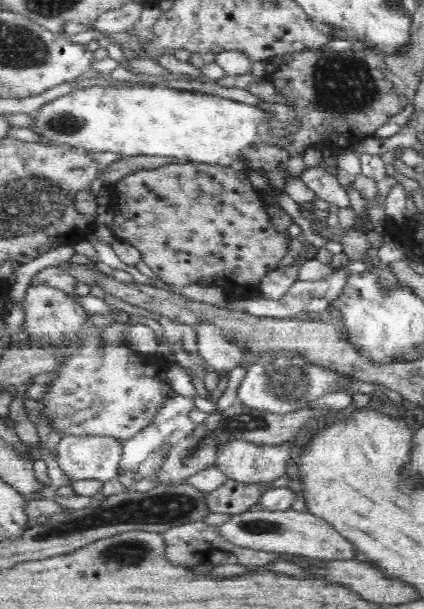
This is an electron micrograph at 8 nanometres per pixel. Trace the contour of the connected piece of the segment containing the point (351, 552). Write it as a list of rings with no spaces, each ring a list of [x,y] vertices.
[[[253,509],[232,515],[228,522],[219,526],[225,538],[243,548],[257,551],[284,553],[294,556],[308,556],[313,561],[354,560],[358,554],[356,546],[334,529],[332,524],[312,513],[286,511],[265,511]]]

